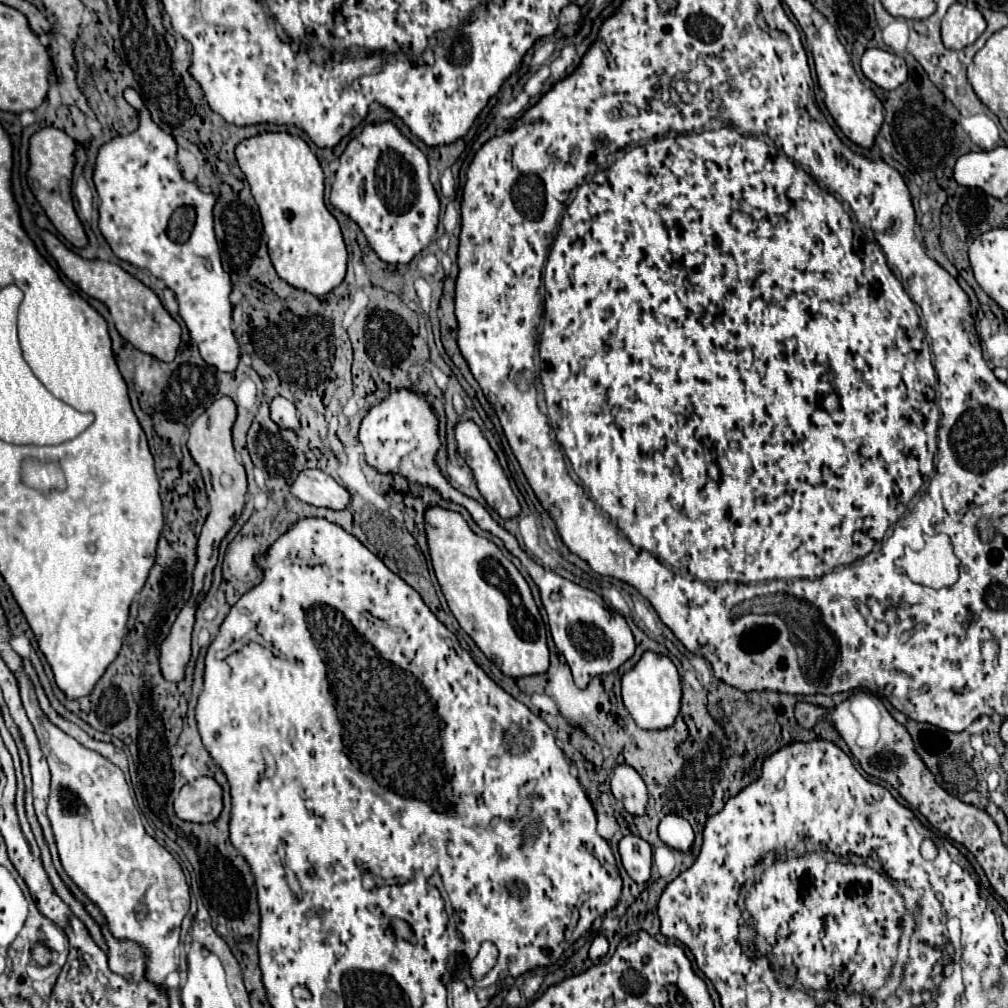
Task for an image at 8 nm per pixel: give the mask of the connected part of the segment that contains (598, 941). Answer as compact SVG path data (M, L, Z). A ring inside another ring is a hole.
M597 936L589 948L589 958L595 960L595 958L603 958L609 950L609 942L603 938L603 936Z

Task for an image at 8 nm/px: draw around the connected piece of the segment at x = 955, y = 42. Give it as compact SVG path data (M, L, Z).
M955 2L943 22L943 44L951 50L961 50L969 44L973 44L985 30L985 18L981 16L979 10L975 8L967 8L965 4L959 4Z

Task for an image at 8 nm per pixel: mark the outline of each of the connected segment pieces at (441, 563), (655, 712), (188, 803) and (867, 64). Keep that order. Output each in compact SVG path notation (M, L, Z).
M439 506L429 508L425 512L425 532L431 552L431 562L435 576L439 580L441 592L457 618L459 626L473 638L473 642L479 646L479 650L505 674L511 678L525 678L525 676L537 676L545 674L549 668L549 648L547 648L547 630L543 624L543 618L539 614L539 608L533 600L531 588L521 576L521 572L515 568L515 564L487 538L477 536L467 522L461 518L459 512L443 510Z
M645 652L637 666L623 676L623 702L639 728L665 730L673 726L681 708L681 678L675 664L667 656Z
M201 776L191 784L185 784L175 798L173 810L179 820L187 822L213 822L223 808L223 790L209 778Z
M869 48L861 56L863 74L885 90L893 90L893 52L881 48Z

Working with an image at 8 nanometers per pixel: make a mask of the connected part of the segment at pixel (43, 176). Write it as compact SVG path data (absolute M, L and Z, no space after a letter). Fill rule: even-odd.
M41 128L29 138L29 168L27 168L27 184L45 210L47 218L53 226L77 248L87 246L87 236L83 226L75 214L73 200L71 200L71 172L75 164L75 142L61 132L59 128Z

